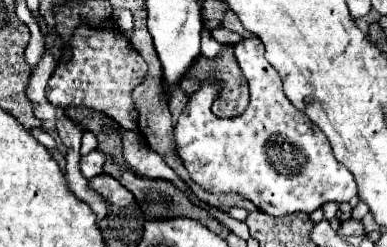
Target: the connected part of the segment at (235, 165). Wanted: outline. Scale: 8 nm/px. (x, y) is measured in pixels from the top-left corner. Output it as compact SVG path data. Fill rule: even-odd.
M258 37L244 39L240 45L236 45L236 59L250 85L250 103L246 111L240 117L232 119L216 117L210 111L210 107L214 95L218 95L218 85L206 81L190 97L188 105L184 107L174 127L176 151L184 167L188 169L190 177L212 195L238 195L242 199L252 201L260 211L272 217L284 217L294 211L312 213L314 209L322 207L326 201L338 201L338 203L350 201L356 195L356 183L352 173L346 167L338 165L336 157L330 151L326 135L288 101L280 85L280 75L264 57L262 41Z

